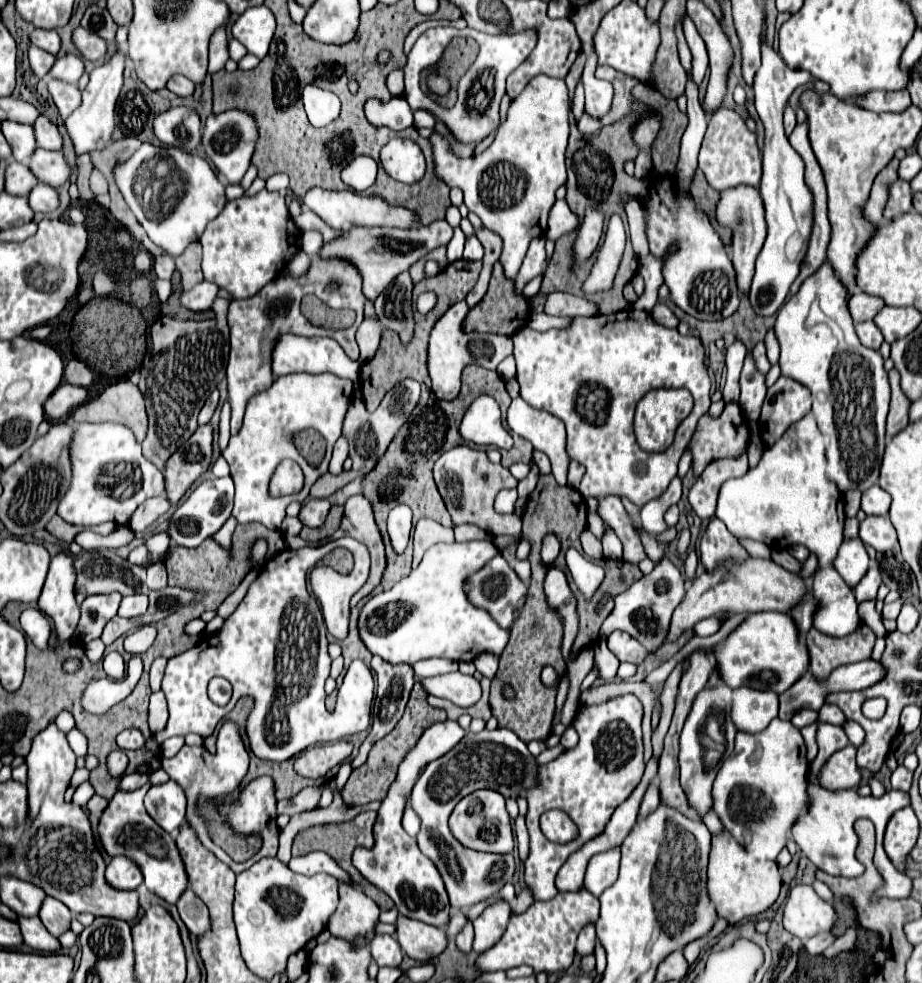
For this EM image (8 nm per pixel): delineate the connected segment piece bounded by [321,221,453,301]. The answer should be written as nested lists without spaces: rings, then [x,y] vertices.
[[[433,221],[431,225],[423,225],[417,229],[385,229],[385,227],[351,227],[343,237],[337,237],[329,245],[323,247],[323,257],[345,257],[355,267],[359,267],[359,273],[363,275],[363,293],[369,301],[375,301],[379,297],[379,291],[383,291],[397,275],[403,271],[409,271],[413,263],[421,261],[427,253],[431,253],[437,247],[445,247],[453,237],[453,229],[447,221]]]

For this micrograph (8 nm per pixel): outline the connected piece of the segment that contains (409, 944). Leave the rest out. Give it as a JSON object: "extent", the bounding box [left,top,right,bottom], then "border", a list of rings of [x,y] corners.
{"extent":[397,917,447,961],"border":[[[399,917],[397,919],[397,941],[411,959],[431,961],[445,951],[447,933],[427,923]]]}

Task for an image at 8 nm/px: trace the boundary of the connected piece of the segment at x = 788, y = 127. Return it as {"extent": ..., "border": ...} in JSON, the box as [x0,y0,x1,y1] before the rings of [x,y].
{"extent":[783,104,797,136],"border":[[[786,104],[784,114],[783,114],[783,124],[785,129],[786,136],[789,136],[789,133],[793,131],[793,127],[797,124],[796,112],[794,109]]]}

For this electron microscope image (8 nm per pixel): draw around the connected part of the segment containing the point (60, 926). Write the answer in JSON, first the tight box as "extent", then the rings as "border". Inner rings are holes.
{"extent":[39,897,73,937],"border":[[[47,897],[47,899],[43,901],[39,919],[41,919],[43,925],[49,929],[51,935],[59,937],[59,935],[63,935],[65,931],[71,929],[71,919],[73,919],[73,915],[71,915],[71,911],[69,911],[63,903],[59,903],[57,899]]]}

